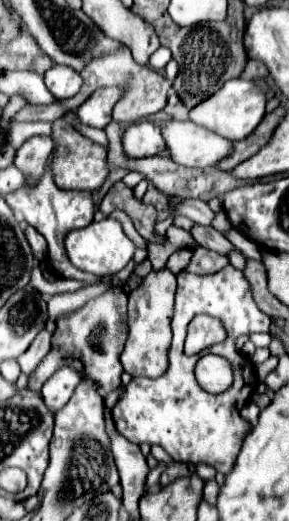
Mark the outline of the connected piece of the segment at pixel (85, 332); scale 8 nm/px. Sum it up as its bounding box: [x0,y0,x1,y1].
[28,287,128,397]

